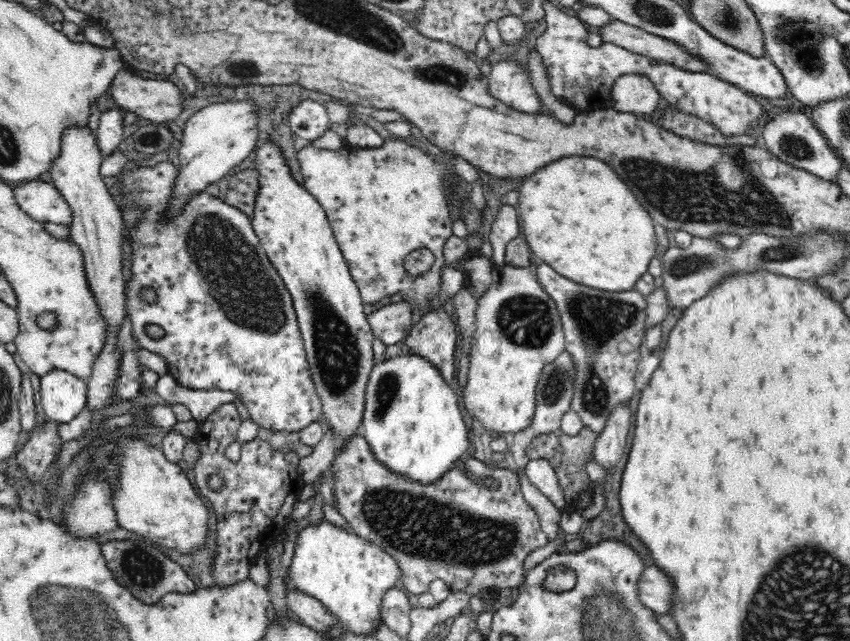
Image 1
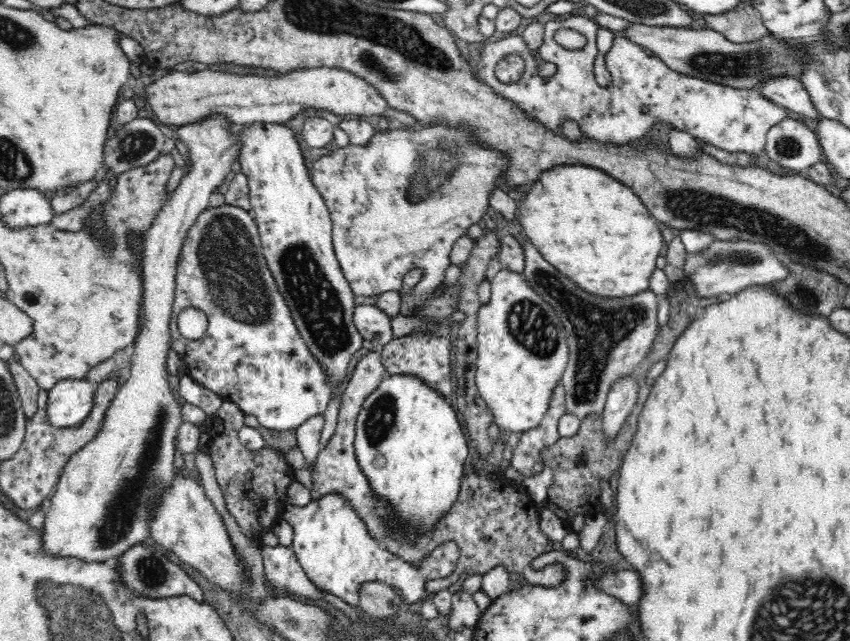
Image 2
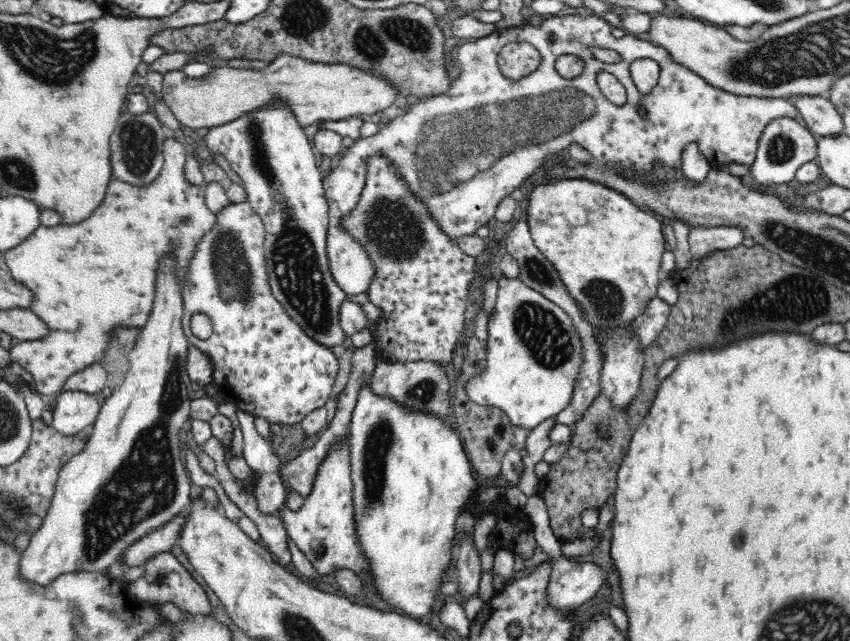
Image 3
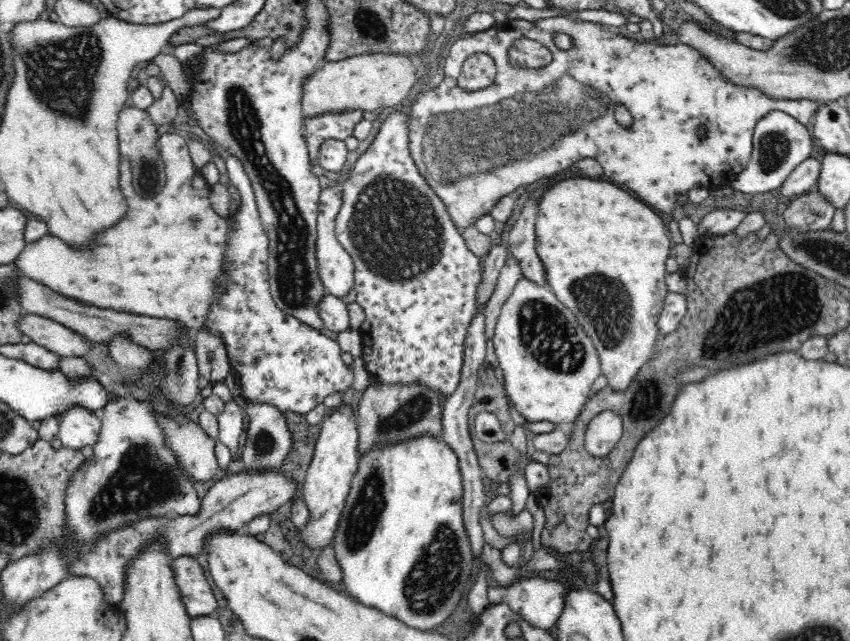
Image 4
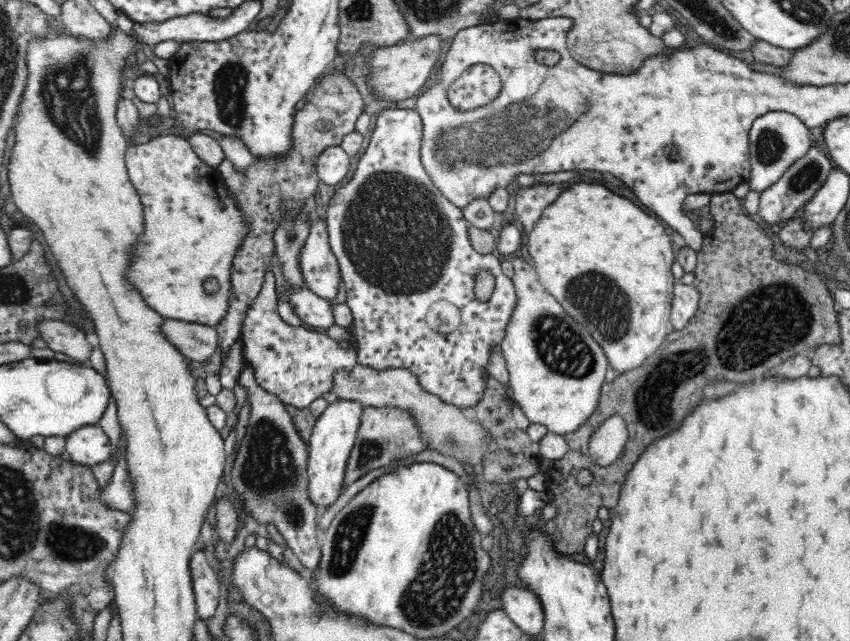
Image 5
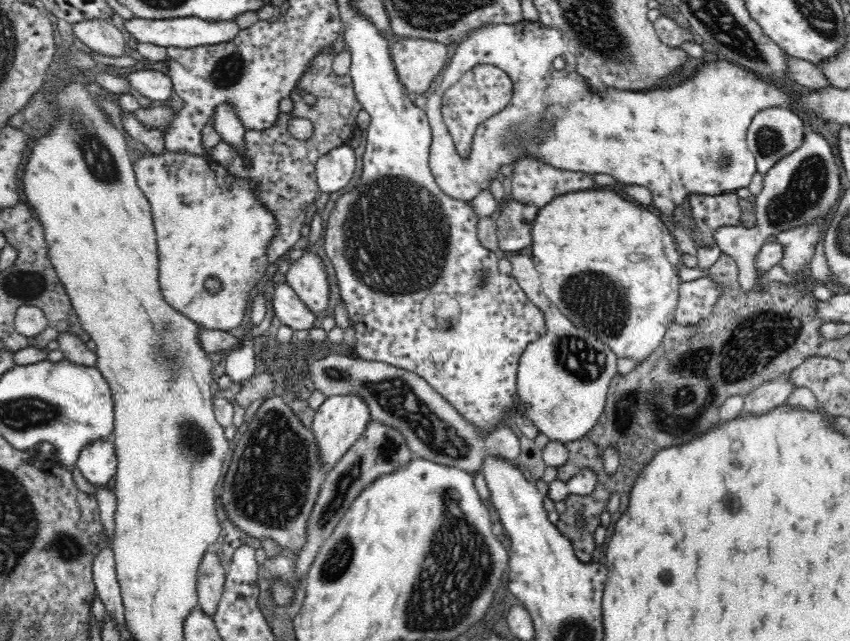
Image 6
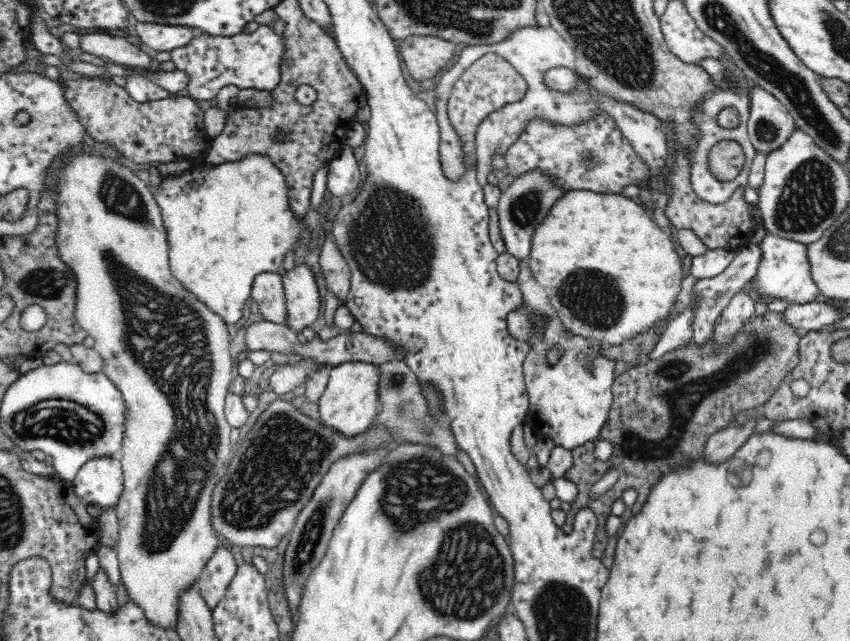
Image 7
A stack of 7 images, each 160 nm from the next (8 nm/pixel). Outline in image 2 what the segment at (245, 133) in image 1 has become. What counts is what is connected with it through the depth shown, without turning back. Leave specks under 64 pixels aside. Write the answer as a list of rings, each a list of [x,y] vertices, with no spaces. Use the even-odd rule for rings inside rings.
[[[211,115],[202,121],[179,127],[179,138],[187,146],[190,168],[182,174],[180,184],[170,192],[152,224],[146,230],[141,249],[143,267],[143,309],[144,327],[133,344],[131,369],[124,377],[116,398],[112,400],[96,436],[84,448],[68,460],[63,467],[59,481],[48,501],[44,504],[45,523],[43,526],[43,549],[52,556],[72,556],[86,562],[112,561],[131,545],[142,542],[148,534],[148,516],[154,506],[156,490],[168,486],[174,478],[174,455],[176,452],[176,434],[182,424],[181,403],[173,396],[173,382],[167,369],[167,355],[170,346],[170,314],[174,302],[176,269],[180,248],[184,244],[186,232],[196,222],[196,216],[209,206],[212,193],[224,182],[232,170],[232,164],[239,160],[241,138],[230,129],[231,123],[226,117]]]

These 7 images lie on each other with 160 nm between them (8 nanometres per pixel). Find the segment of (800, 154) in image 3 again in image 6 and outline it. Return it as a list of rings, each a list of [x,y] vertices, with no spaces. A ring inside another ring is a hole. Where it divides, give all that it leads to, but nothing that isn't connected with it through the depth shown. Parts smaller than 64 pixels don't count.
[[[780,107],[767,108],[756,113],[747,128],[747,147],[755,156],[757,172],[764,176],[781,158],[798,150],[804,140],[804,122],[796,112]]]

